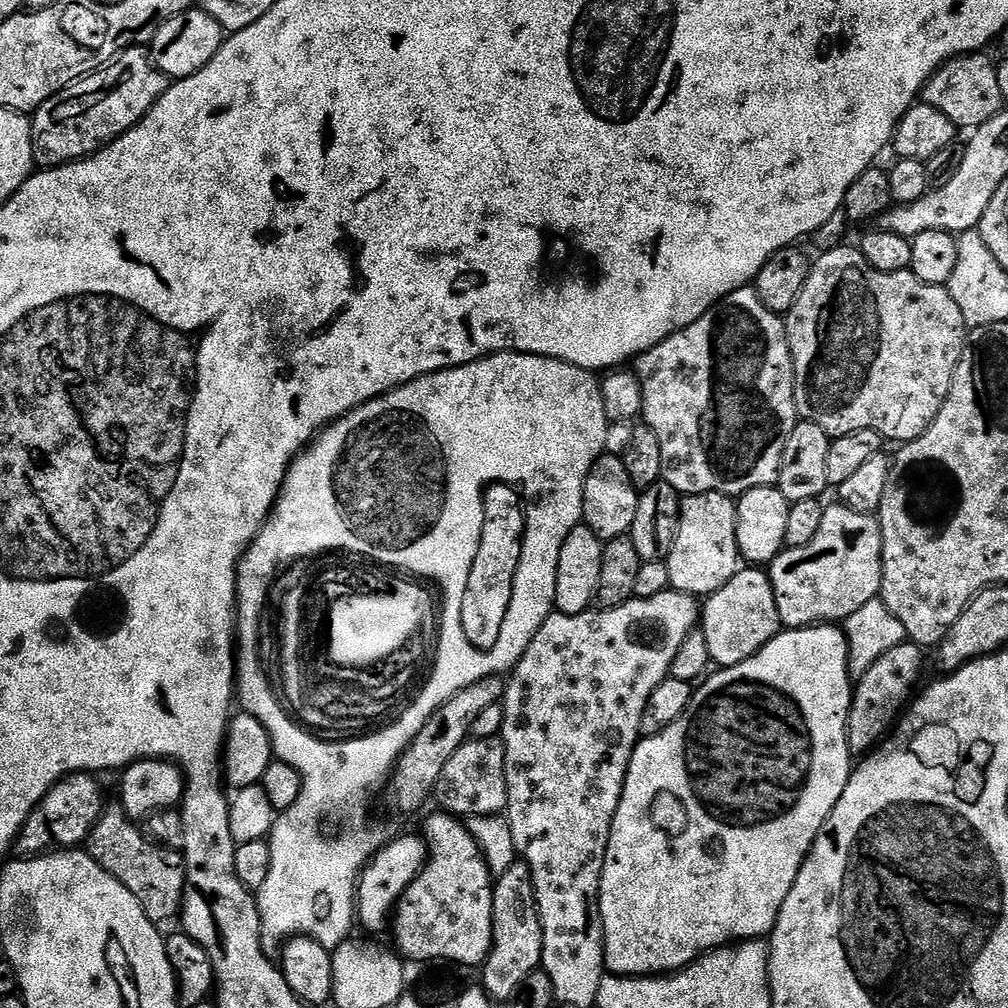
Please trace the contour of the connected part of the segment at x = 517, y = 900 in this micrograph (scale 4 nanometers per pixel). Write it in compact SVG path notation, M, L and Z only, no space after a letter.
M517 862L510 866L510 870L499 873L495 877L494 887L494 938L490 954L482 965L482 987L493 1000L507 1002L523 989L530 974L541 967L544 930L536 908L532 872L527 864Z

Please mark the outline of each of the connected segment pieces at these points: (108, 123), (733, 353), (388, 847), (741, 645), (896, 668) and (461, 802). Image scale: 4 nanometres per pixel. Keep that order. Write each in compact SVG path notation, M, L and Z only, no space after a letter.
M143 47L127 48L111 64L74 81L31 113L33 161L46 169L85 160L129 132L169 86L169 77L158 71Z
M745 286L738 289L737 292L731 292L706 314L702 314L702 318L698 318L690 326L678 330L674 335L667 336L662 342L658 342L658 346L637 356L634 361L634 371L642 386L643 423L648 424L650 430L654 430L654 434L658 434L658 442L662 442L662 479L670 482L670 486L674 486L674 490L678 490L681 497L717 492L723 496L739 498L743 492L749 492L755 488L770 488L779 485L782 454L786 450L786 442L790 442L790 434L794 434L794 426L798 422L796 399L794 398L796 375L792 365L792 351L785 321L777 313L766 310L762 298L758 298L755 287Z
M423 835L389 839L360 873L360 882L356 885L356 918L359 927L364 927L368 932L387 933L402 894L410 886L410 882L414 882L414 878L429 859L430 849L424 843Z
M744 566L726 586L722 586L702 604L702 631L710 649L712 664L720 668L738 666L762 650L782 630L774 586L767 571Z
M899 644L894 646L894 650L882 654L882 658L878 658L878 662L874 662L874 666L870 666L870 670L855 681L852 709L848 715L848 746L853 753L871 753L893 731L898 717L917 691L916 683L924 668L924 656L925 653L917 644Z
M468 739L456 751L454 758L442 766L442 778L438 778L434 800L443 811L457 817L501 815L508 807L508 787L506 786L506 750L503 739Z

